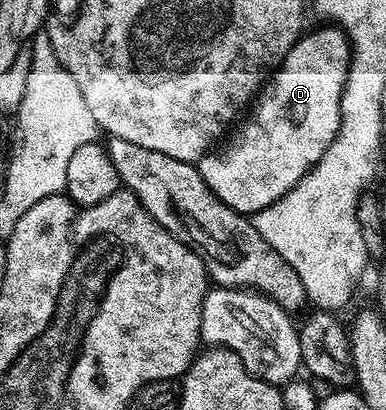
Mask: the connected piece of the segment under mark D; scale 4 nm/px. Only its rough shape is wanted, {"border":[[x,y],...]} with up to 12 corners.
{"border":[[335,24],[300,35],[202,180],[257,214],[338,132],[352,60]]}

